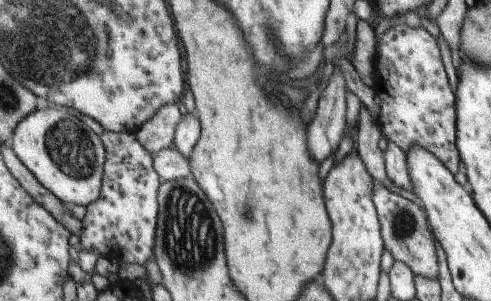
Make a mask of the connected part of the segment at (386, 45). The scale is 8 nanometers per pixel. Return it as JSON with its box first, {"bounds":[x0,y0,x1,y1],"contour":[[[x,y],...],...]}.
{"bounds":[370,20,460,175],"contour":[[[399,20],[377,38],[374,51],[375,77],[370,87],[379,100],[376,125],[380,136],[393,142],[404,153],[411,146],[421,146],[431,152],[452,175],[455,174],[459,170],[460,158],[455,148],[454,96],[436,40],[421,25],[410,28]]]}

